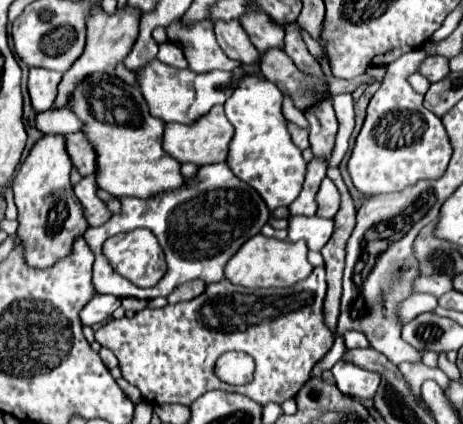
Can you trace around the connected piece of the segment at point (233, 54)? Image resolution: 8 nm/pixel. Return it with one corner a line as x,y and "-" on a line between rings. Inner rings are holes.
216,20
214,24
216,30
216,38
220,48
234,60
242,62
242,64
252,64
258,62
260,52
256,52
256,48
252,48
252,42
248,40
248,34
244,32
244,28
240,26
238,20

